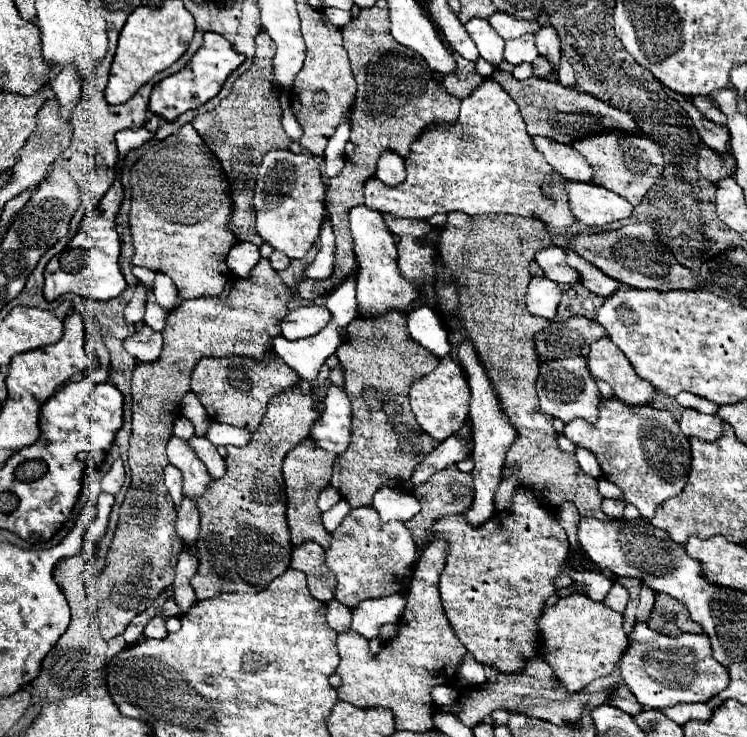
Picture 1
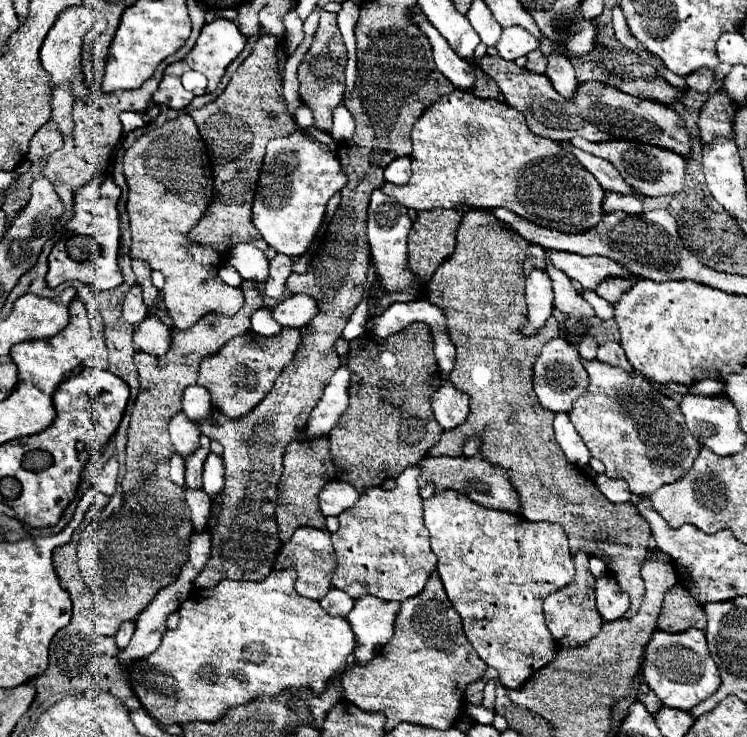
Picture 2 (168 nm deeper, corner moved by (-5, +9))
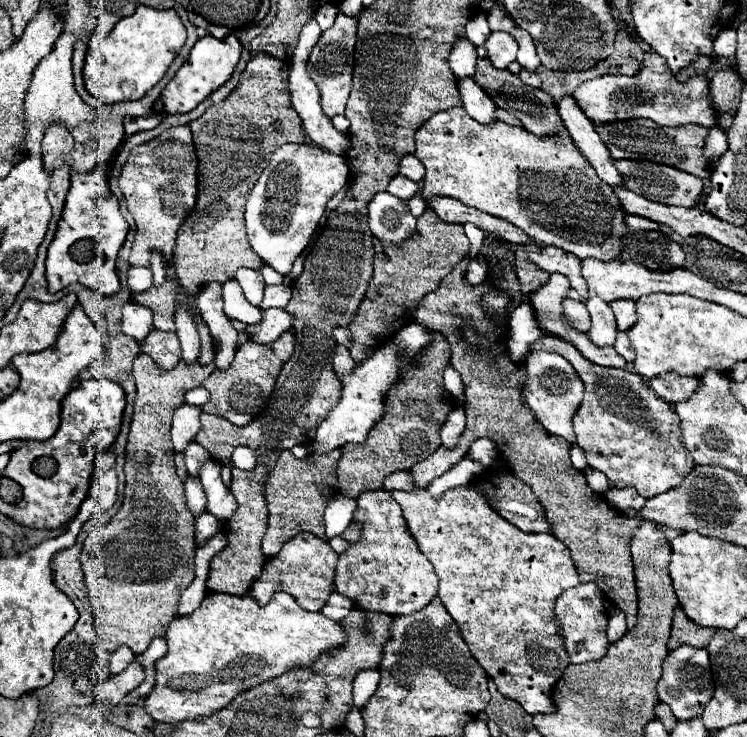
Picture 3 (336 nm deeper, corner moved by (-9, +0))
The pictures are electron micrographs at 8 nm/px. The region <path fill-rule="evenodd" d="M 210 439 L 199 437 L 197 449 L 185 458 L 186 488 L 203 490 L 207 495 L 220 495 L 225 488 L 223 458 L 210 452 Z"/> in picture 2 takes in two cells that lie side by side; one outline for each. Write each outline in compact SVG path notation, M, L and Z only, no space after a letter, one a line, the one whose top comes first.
M205 436L199 437L197 449L185 458L185 481L186 488L202 490L203 465L210 452L210 439Z
M209 452L203 465L202 490L210 496L220 495L225 488L225 482L223 458Z

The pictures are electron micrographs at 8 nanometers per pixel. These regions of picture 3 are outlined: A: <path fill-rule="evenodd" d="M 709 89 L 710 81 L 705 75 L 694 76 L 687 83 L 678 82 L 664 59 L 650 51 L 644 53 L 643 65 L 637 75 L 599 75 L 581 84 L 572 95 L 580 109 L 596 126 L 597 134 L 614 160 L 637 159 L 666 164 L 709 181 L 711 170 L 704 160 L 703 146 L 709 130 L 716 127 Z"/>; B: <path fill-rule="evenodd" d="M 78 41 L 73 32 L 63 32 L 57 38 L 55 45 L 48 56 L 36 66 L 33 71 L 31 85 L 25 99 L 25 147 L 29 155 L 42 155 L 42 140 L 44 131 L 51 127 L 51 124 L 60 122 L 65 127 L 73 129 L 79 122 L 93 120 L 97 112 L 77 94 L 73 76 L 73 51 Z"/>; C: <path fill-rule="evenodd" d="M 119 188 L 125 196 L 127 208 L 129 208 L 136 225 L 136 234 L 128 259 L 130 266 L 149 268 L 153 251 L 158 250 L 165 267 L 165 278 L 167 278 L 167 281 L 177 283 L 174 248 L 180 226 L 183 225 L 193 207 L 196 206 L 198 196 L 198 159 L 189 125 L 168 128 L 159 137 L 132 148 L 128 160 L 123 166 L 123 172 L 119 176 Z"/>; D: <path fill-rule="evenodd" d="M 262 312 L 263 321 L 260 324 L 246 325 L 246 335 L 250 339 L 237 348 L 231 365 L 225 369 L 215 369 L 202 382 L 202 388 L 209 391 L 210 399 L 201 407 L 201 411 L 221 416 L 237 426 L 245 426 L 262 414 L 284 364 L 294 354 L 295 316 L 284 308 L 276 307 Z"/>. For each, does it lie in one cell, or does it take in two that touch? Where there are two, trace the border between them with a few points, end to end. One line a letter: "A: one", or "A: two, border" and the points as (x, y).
A: two, border (596, 127), (603, 122), (642, 117), (660, 125), (690, 123), (705, 125), (709, 129)
B: one
C: one
D: two, border (292, 330), (281, 333), (268, 343), (259, 343), (250, 339)

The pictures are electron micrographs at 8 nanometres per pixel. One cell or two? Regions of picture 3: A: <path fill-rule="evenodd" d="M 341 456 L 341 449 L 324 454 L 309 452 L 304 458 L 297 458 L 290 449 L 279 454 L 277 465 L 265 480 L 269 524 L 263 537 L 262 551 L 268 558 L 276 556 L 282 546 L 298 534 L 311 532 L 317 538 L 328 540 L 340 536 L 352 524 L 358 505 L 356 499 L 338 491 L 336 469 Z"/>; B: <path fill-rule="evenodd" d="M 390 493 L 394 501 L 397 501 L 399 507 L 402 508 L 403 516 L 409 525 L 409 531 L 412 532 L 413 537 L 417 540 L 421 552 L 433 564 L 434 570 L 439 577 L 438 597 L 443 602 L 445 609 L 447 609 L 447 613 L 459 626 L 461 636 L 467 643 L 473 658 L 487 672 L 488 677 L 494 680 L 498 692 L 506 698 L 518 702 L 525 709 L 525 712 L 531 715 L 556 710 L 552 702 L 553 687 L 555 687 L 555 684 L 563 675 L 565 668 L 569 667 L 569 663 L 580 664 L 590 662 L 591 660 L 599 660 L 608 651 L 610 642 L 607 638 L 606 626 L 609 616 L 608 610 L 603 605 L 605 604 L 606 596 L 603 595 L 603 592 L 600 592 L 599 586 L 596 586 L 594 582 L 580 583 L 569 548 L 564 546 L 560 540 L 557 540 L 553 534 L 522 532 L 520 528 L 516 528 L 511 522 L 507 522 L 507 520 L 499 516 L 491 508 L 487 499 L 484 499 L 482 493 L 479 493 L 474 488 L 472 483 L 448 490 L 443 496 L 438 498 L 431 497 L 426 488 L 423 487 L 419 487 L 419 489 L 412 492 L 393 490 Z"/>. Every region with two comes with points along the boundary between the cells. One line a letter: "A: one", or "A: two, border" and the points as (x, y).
A: two, border (338, 492), (326, 502), (323, 511), (325, 534), (328, 538)
B: two, border (580, 584), (565, 589), (553, 604), (557, 629), (570, 662)

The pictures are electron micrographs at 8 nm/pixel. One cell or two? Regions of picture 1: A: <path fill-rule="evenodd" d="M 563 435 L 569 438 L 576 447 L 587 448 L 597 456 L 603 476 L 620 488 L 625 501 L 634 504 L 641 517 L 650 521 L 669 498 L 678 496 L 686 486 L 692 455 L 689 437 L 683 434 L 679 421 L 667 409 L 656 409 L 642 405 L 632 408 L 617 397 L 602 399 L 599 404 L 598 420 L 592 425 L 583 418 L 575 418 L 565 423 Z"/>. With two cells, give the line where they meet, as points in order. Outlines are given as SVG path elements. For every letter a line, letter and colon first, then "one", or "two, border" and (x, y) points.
A: one

